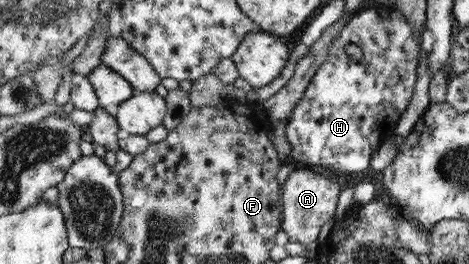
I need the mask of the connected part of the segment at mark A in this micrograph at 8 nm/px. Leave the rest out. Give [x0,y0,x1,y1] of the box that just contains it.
[282,169,342,244]

